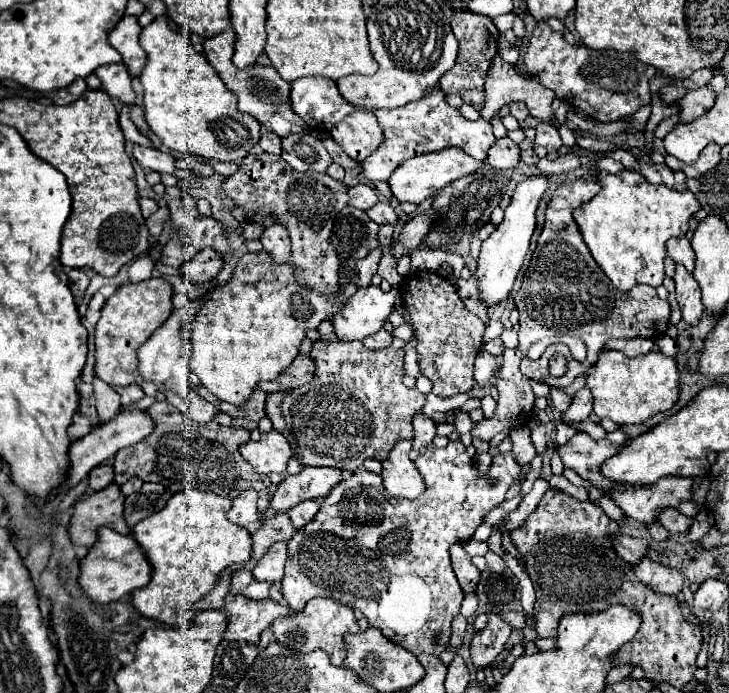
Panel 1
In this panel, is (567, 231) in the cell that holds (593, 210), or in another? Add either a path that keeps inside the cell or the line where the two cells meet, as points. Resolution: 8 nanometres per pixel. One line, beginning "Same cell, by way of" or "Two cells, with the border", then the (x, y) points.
Two cells, with the border (596, 177), (599, 191), (587, 203), (574, 209), (573, 218), (576, 220), (578, 229), (582, 234), (582, 239), (588, 246), (594, 261), (604, 272)

